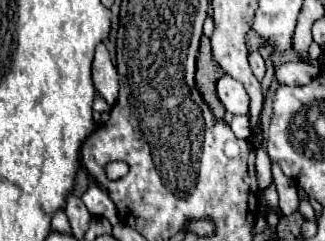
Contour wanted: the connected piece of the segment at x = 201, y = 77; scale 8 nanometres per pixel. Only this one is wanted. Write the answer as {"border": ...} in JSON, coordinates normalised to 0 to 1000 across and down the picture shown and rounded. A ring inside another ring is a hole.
{"border":[[[622,149],[615,224],[603,241],[603,365],[615,373],[628,423],[640,423],[640,448],[652,456],[665,498],[683,506],[695,456],[665,398],[665,332],[689,299],[671,299],[671,290],[677,290],[677,274],[665,274],[665,249],[652,241],[652,207],[646,207],[646,158]]]}

